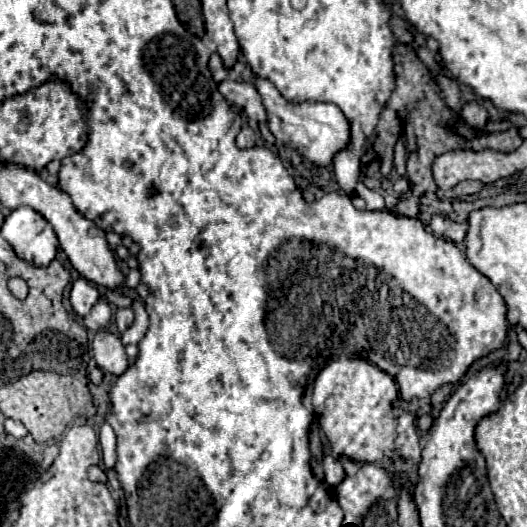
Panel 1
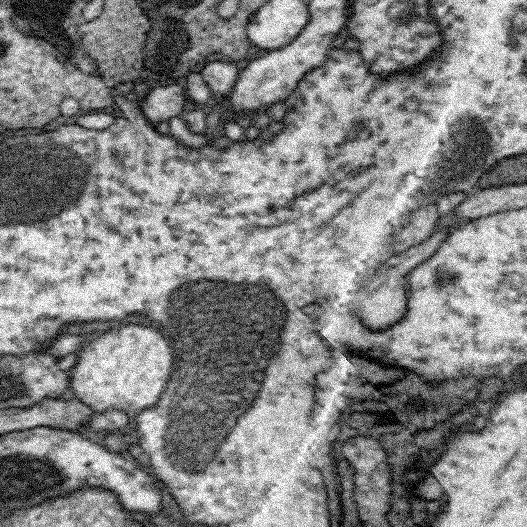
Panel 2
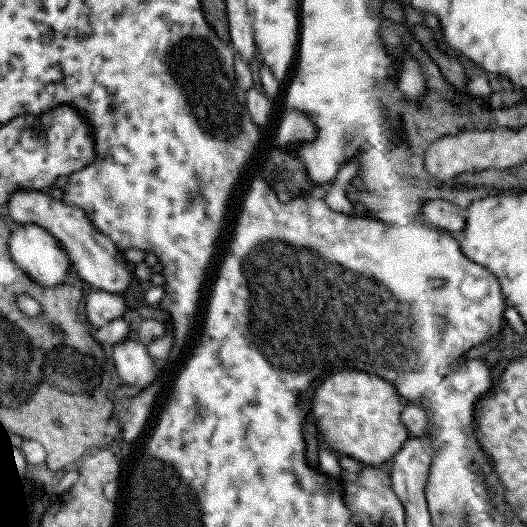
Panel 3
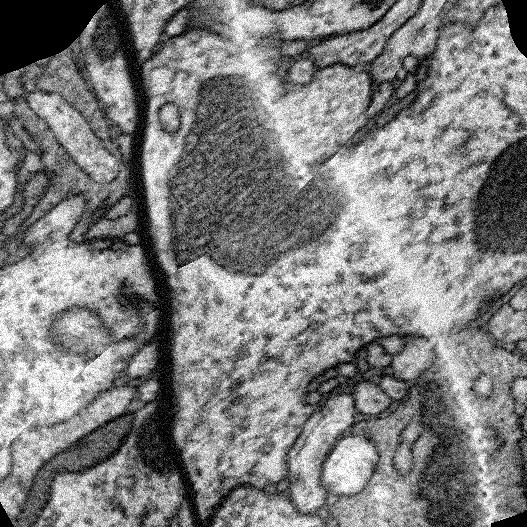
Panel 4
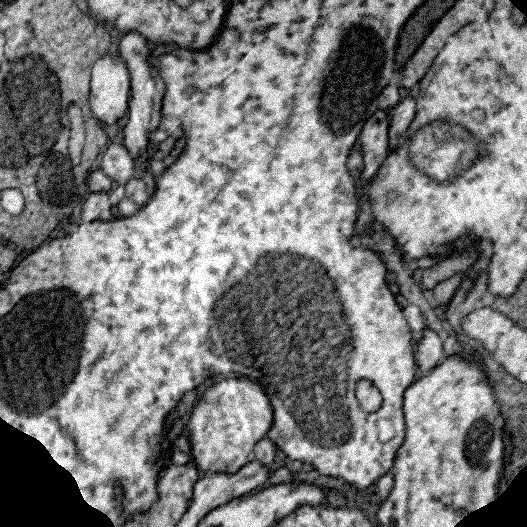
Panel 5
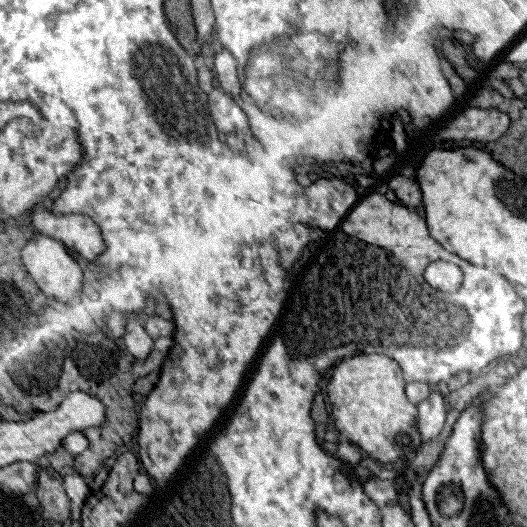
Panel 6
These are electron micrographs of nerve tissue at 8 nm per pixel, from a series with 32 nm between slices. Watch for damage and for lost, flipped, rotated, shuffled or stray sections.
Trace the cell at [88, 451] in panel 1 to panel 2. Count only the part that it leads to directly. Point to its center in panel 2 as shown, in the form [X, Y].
[18, 80]

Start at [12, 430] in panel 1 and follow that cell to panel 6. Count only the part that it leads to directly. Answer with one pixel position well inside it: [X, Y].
[75, 445]

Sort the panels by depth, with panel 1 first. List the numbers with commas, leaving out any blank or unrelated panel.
1, 2, 3, 4, 5, 6

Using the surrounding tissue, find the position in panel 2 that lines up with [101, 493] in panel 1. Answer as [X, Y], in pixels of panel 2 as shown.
[49, 112]

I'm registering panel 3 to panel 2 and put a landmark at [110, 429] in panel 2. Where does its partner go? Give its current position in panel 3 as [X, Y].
[423, 425]

